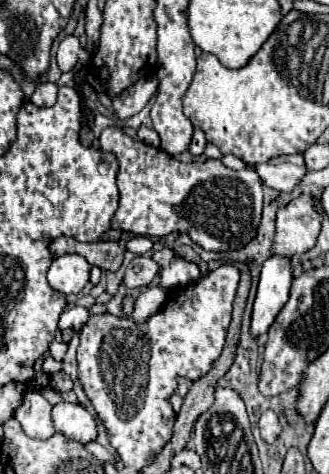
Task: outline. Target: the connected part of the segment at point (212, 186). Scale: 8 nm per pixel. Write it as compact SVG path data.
M107 126L101 136L101 150L113 152L119 162L117 172L117 186L119 186L119 208L111 220L111 228L149 236L149 238L163 238L171 232L187 234L193 226L193 242L203 250L225 252L243 248L253 236L261 220L261 206L263 206L263 190L261 180L253 168L243 170L229 170L221 164L221 160L207 160L207 162L179 162L177 158L169 156L165 150L153 148L141 140L127 136L117 126Z

